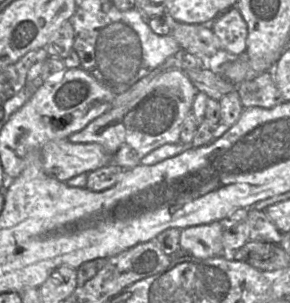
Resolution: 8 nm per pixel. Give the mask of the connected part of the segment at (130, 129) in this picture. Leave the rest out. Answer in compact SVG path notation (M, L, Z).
M177 68L153 71L127 92L115 96L111 108L91 121L82 130L71 134L72 143L97 143L111 155L111 164L131 169L142 164L142 159L153 150L180 142L182 124L192 112L197 88L186 74Z

